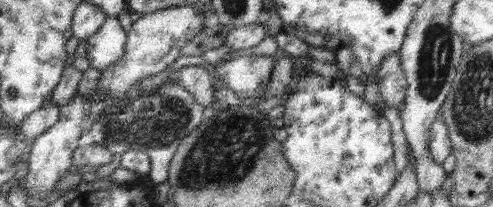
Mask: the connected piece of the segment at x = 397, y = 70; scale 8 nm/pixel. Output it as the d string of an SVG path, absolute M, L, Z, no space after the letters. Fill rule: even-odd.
M392 53L382 59L380 70L376 71L375 76L377 89L383 102L389 107L396 107L399 110L406 90L399 56Z

